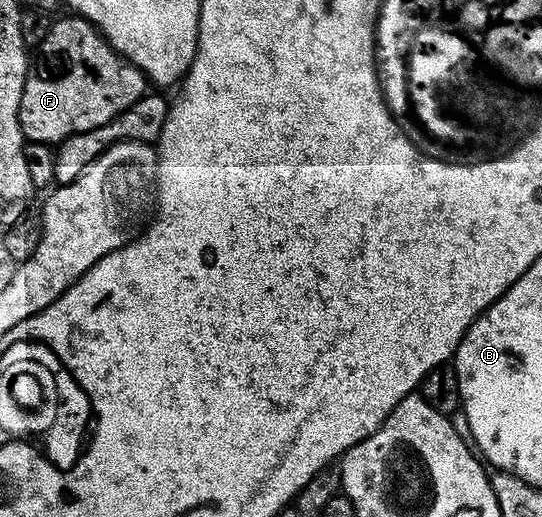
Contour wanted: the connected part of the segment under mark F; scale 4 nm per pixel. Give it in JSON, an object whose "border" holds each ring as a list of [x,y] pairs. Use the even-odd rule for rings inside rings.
{"border":[[[67,16],[61,21],[53,20],[46,31],[46,39],[35,46],[22,91],[20,126],[28,141],[40,141],[43,145],[55,146],[70,135],[94,131],[94,127],[110,123],[122,115],[122,111],[134,107],[146,92],[146,78],[137,65],[132,65],[120,53],[113,51],[108,40],[86,18]]]}

